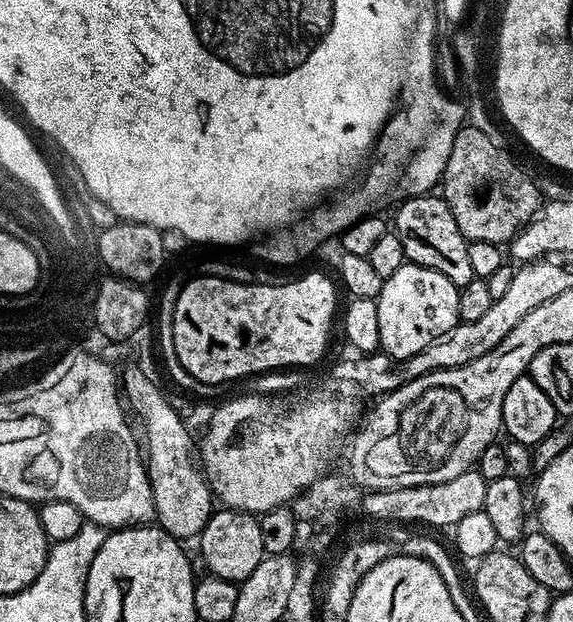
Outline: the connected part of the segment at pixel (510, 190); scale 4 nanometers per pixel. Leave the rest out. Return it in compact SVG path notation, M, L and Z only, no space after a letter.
M464 124L453 139L449 163L441 182L441 196L447 202L461 235L468 243L480 241L506 246L527 226L541 208L541 189L523 174L523 169L498 145L490 132Z

